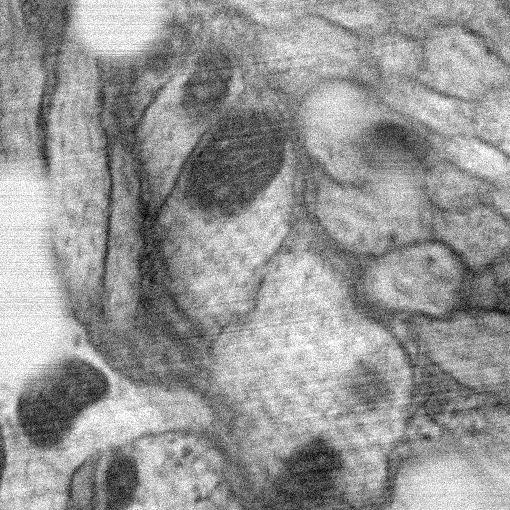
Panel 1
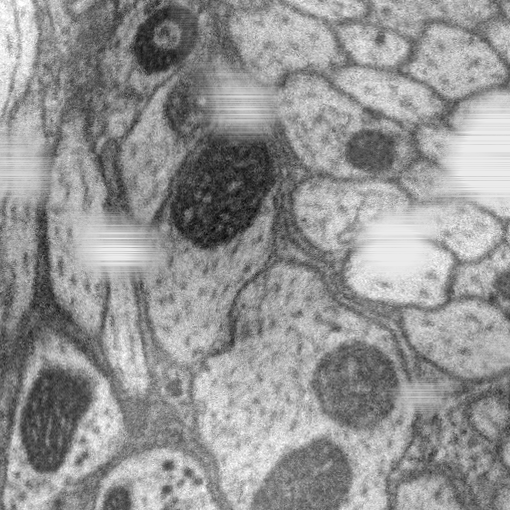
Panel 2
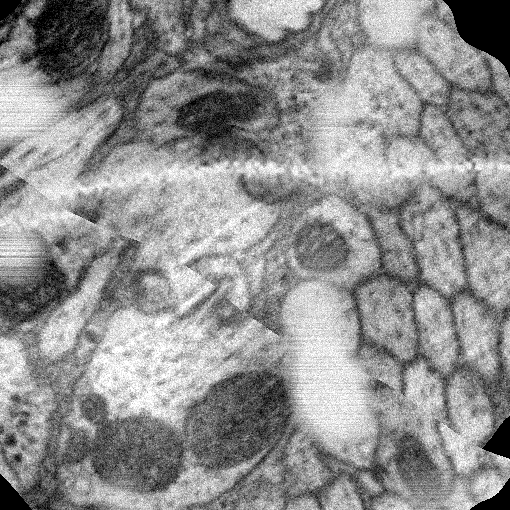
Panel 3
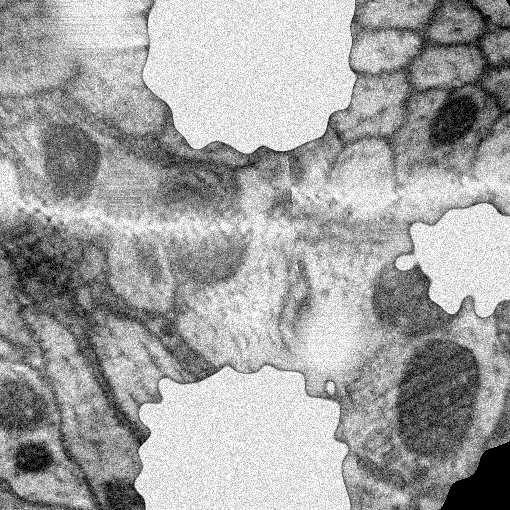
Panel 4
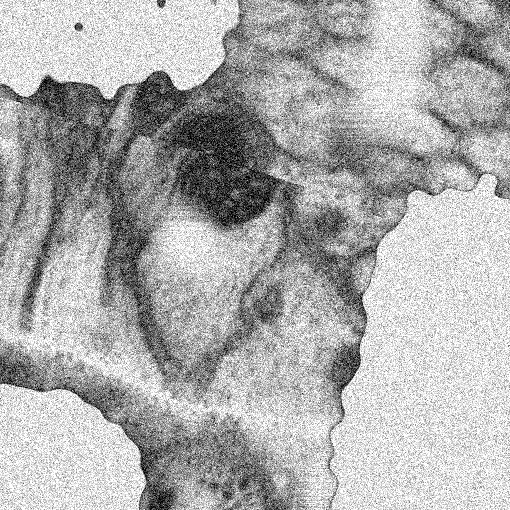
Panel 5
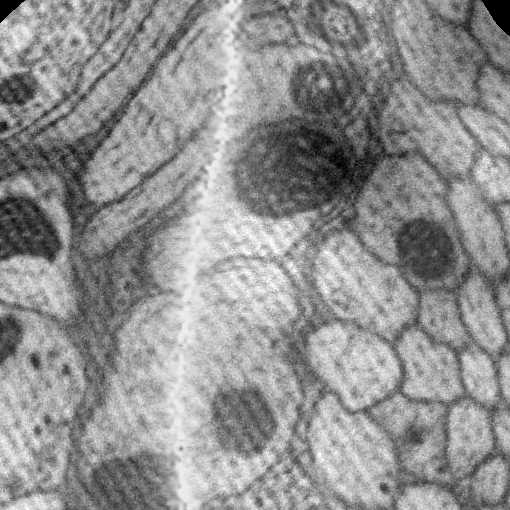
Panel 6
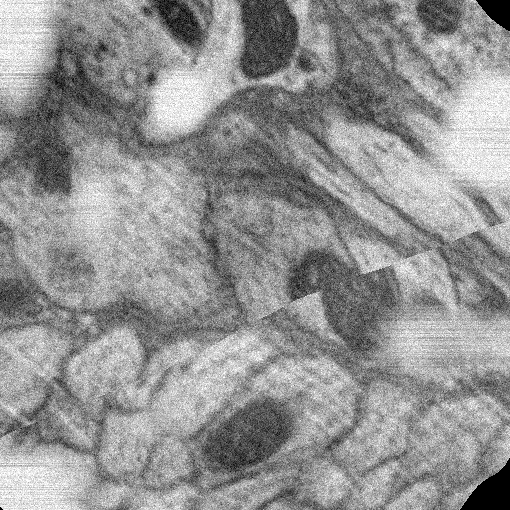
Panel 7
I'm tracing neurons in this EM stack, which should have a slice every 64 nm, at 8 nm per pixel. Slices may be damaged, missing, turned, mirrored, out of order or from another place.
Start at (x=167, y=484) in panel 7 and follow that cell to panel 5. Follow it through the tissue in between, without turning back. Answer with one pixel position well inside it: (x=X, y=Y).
(x=388, y=172)

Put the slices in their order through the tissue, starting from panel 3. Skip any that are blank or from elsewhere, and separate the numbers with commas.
3, 4, 5, 2, 6, 1, 7

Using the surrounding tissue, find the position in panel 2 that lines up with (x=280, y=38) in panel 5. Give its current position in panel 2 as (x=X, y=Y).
(x=292, y=50)

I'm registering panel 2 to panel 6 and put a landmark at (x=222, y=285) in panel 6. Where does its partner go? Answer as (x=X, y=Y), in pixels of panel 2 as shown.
(x=257, y=313)

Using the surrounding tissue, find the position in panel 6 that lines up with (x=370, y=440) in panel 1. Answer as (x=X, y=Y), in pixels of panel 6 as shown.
(x=215, y=470)

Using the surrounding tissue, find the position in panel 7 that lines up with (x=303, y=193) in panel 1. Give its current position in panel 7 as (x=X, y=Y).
(x=294, y=322)

